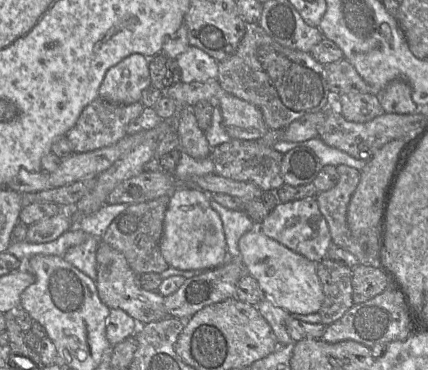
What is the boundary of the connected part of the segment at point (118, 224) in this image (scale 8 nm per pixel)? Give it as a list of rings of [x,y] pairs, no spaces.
[[[164,195],[147,202],[127,206],[112,220],[100,238],[100,241],[120,251],[138,276],[149,272],[161,274],[169,267],[160,251],[160,239],[168,203],[169,196]]]

